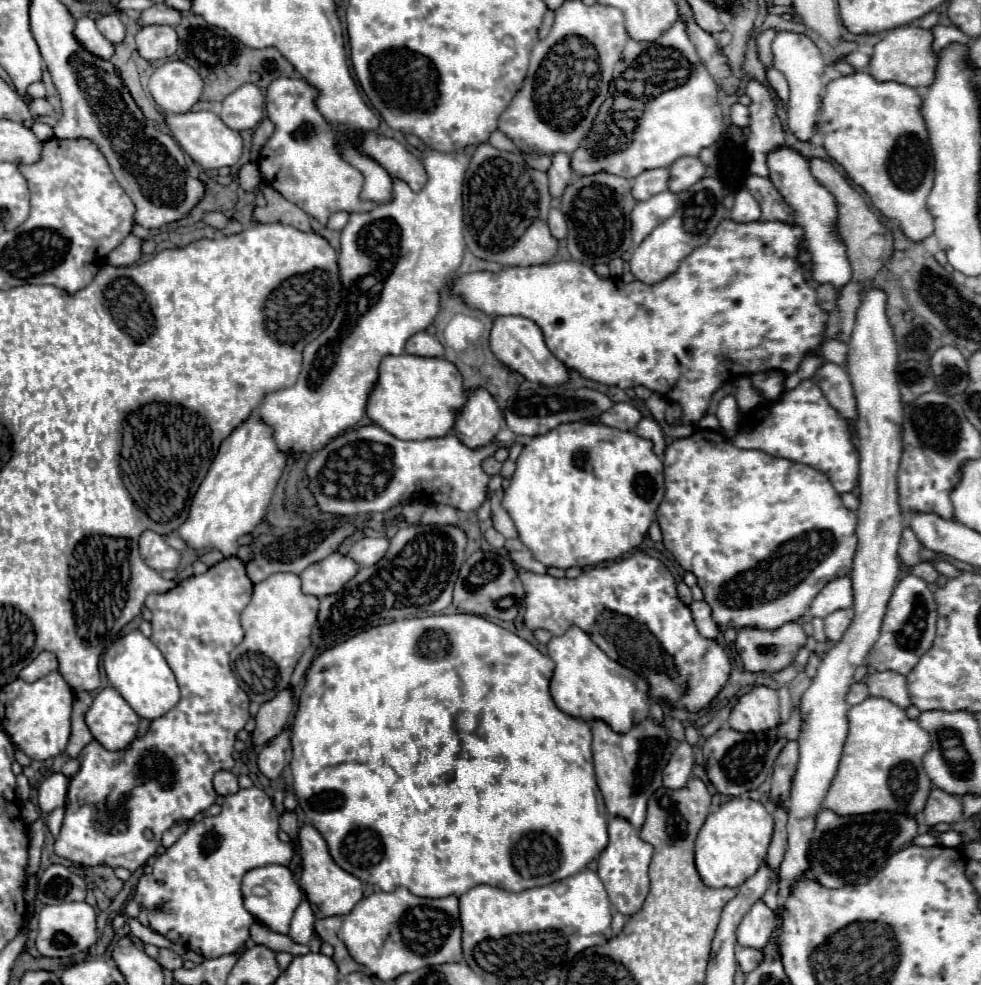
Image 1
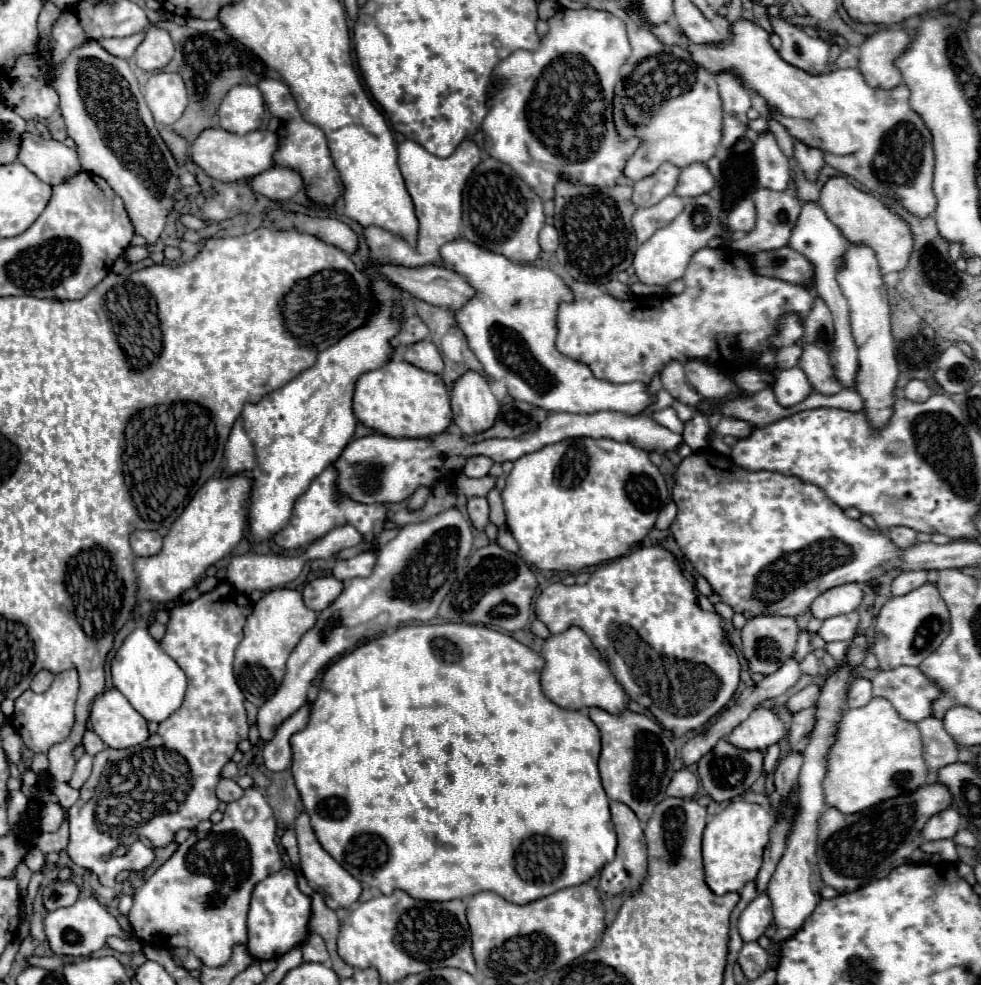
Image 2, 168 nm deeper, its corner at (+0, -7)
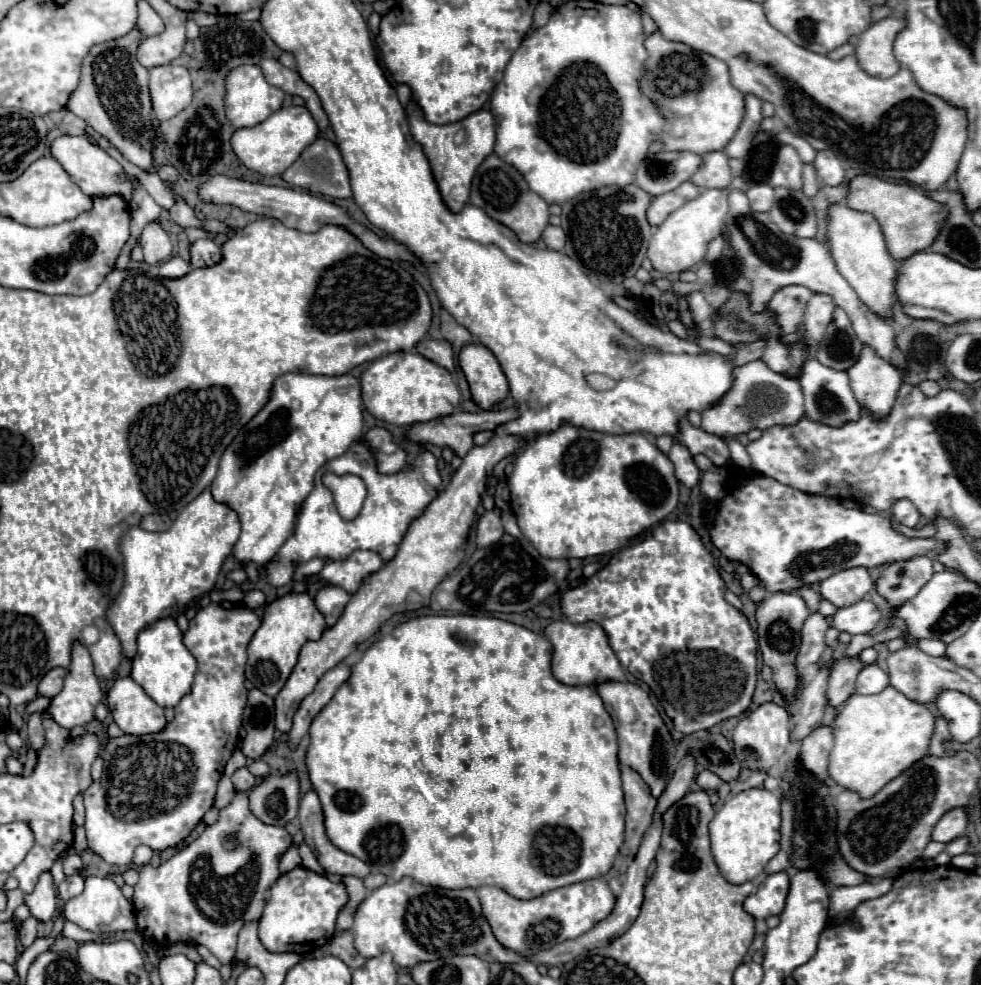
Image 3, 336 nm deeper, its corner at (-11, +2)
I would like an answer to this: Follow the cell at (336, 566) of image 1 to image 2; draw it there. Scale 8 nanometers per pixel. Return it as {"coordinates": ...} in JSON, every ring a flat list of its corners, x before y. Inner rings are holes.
{"coordinates":[[330,575,314,579,302,591,304,603,312,611,324,611,342,593,342,589,344,589,344,583]]}

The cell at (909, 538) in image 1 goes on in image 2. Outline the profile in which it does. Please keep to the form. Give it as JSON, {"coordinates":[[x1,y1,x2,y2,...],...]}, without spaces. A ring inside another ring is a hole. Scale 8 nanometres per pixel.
{"coordinates":[[892,527,888,529,888,537,892,537,892,541,896,541,896,545,900,547,908,547,916,543,916,531,910,527]]}

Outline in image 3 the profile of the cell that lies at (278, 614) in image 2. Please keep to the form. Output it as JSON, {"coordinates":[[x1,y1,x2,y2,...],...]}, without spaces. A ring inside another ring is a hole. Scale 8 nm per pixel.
{"coordinates":[[289,592,273,600,265,608,261,628,253,634,247,646,249,660,245,668,245,678,267,696,277,696,279,690,285,686,293,666,297,664,301,646,307,640,317,640,323,634,323,630,325,630,323,614,315,608,315,602,307,592,301,592,301,594]]}

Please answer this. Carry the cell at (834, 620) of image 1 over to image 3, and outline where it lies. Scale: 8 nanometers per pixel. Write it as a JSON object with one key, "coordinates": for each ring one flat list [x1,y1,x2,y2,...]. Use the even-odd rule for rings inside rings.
{"coordinates":[[861,600,853,606,839,608,831,618,831,624,839,632,849,632,855,636,855,634,869,634,879,620,881,620,881,614,877,606,871,600]]}

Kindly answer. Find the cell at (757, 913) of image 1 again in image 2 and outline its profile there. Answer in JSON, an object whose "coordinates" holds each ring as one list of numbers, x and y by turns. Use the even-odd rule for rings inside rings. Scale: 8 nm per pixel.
{"coordinates":[[760,893,740,913,736,927,738,927,738,931,740,931,744,941,758,941,758,937,766,933,770,923,772,923,772,903,770,903,770,897,766,893]]}

